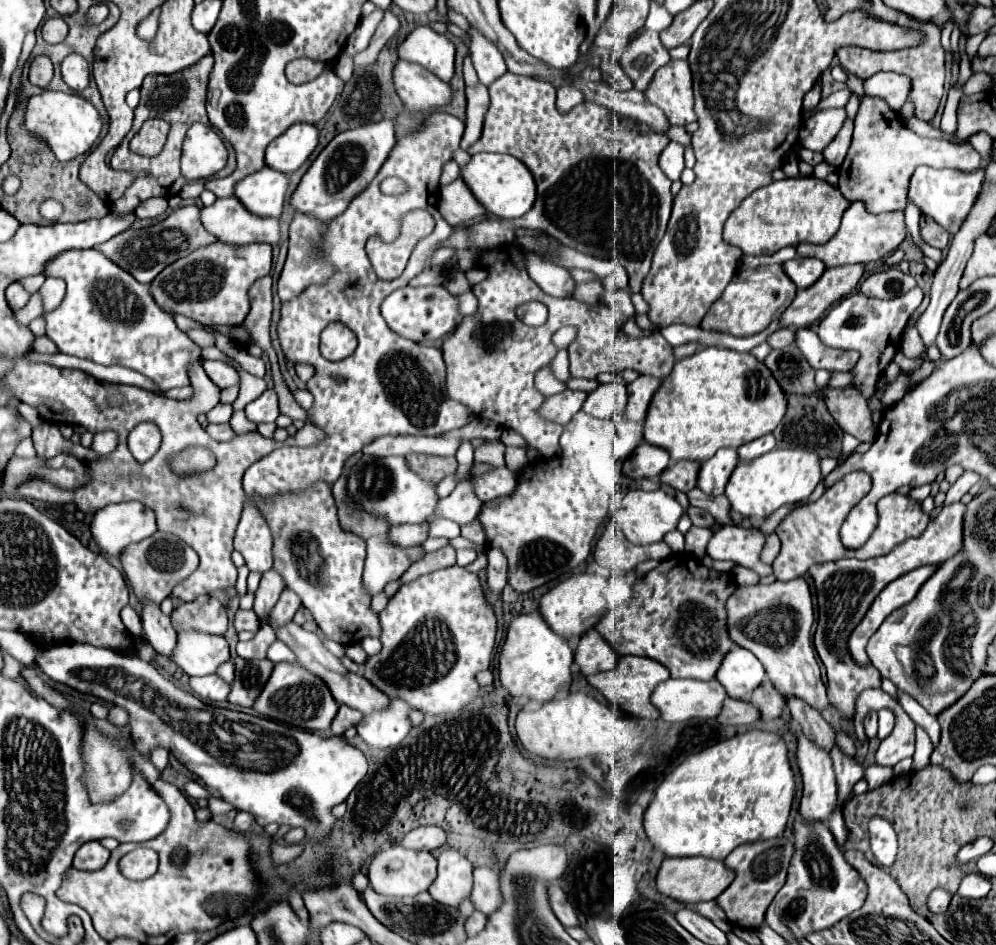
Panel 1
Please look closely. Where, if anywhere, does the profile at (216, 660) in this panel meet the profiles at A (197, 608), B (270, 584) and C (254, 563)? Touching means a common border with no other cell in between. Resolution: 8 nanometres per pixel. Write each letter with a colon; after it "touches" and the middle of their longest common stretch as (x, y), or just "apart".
A: touches (200, 633)
B: apart
C: apart

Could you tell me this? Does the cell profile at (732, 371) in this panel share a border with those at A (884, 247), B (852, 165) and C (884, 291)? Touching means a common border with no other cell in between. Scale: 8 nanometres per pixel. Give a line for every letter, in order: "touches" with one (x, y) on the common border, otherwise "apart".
A: apart
B: apart
C: apart

